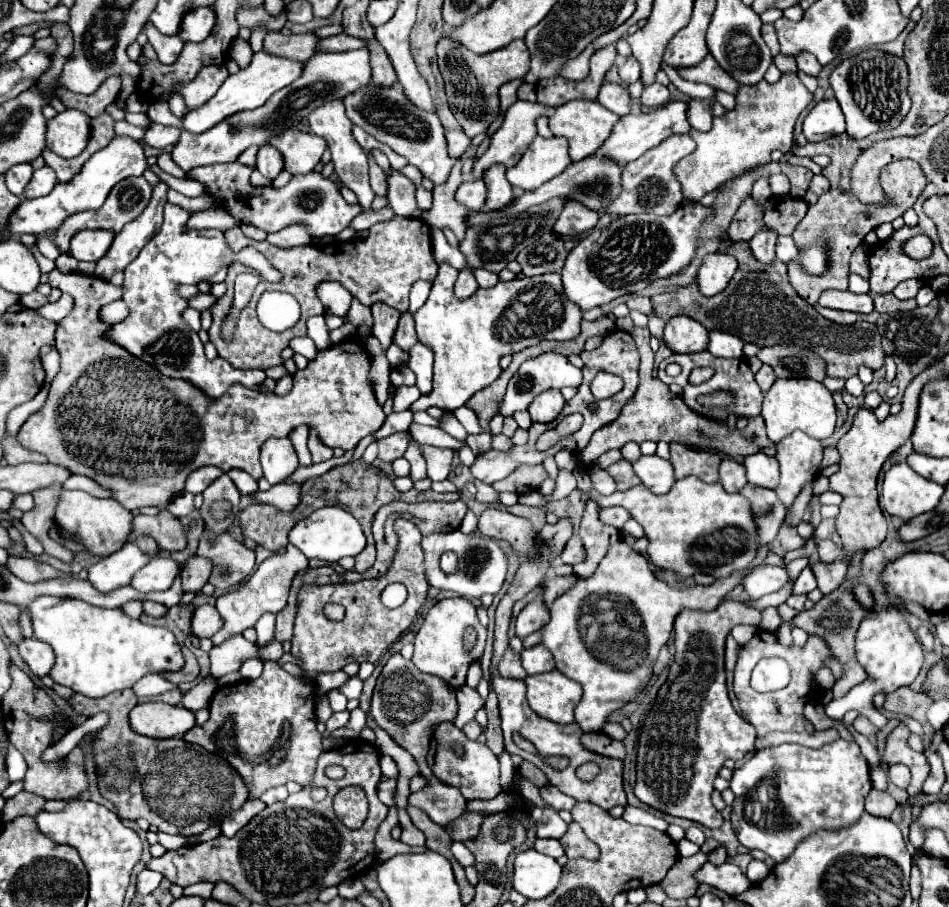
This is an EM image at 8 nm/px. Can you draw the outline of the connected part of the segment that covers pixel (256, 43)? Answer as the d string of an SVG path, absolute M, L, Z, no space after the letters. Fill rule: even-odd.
M257 27L251 33L251 37L249 40L251 49L254 53L260 52L263 48L263 40L267 31L264 28Z

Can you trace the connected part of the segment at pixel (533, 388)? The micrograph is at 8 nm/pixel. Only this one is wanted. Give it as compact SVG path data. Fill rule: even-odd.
M545 352L533 360L527 360L525 364L521 364L521 368L515 372L515 376L509 380L509 386L507 386L507 394L503 398L503 404L499 406L499 412L503 416L513 416L515 412L519 410L527 410L527 406L533 402L533 398L545 390L551 390L551 388L565 388L565 386L573 386L573 388L579 388L583 382L583 374L579 368L575 368L565 356L557 354L557 352Z

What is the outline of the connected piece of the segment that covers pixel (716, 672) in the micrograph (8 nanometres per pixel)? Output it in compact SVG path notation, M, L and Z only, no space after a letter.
M721 600L711 612L681 610L675 618L675 660L667 682L643 722L637 750L635 796L665 814L689 818L707 828L723 824L721 812L711 804L713 780L725 758L739 760L755 750L755 728L743 720L727 696L725 686L725 638L737 624L757 626L761 610L735 600Z

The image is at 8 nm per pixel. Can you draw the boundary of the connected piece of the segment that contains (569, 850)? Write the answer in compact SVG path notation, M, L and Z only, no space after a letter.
M577 822L569 824L567 834L561 838L561 844L565 848L565 854L569 860L573 858L589 858L589 860L597 860L599 858L599 848L585 836L585 832L581 830L581 826Z

